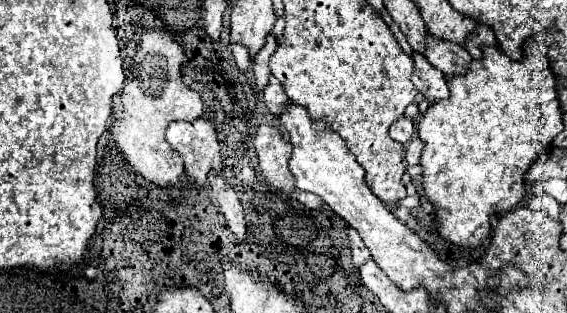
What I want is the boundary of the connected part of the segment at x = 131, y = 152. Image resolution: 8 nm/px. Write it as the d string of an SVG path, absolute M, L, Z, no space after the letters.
M152 28L143 32L143 36L139 36L137 52L121 52L121 56L123 56L123 68L125 68L125 86L113 100L113 116L109 116L107 132L115 136L115 140L119 140L119 136L123 138L121 138L119 150L103 148L103 152L107 152L107 158L111 162L123 156L135 172L139 172L145 180L153 184L175 184L183 176L183 162L181 162L181 156L175 154L175 150L167 144L165 130L173 120L197 120L199 116L203 116L203 100L199 92L191 90L181 82L183 78L181 64L187 60L183 44L169 32Z

